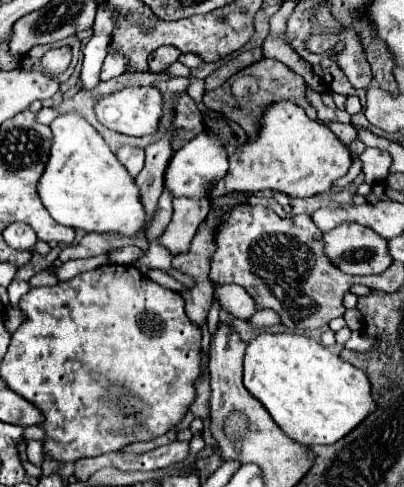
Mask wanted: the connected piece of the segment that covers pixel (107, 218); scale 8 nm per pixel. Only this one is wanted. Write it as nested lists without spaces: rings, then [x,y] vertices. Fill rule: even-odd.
[[[73,110],[59,114],[49,128],[53,134],[51,154],[37,182],[37,194],[53,220],[85,232],[113,230],[123,236],[135,236],[145,222],[139,192],[133,178],[109,150],[101,134]]]

